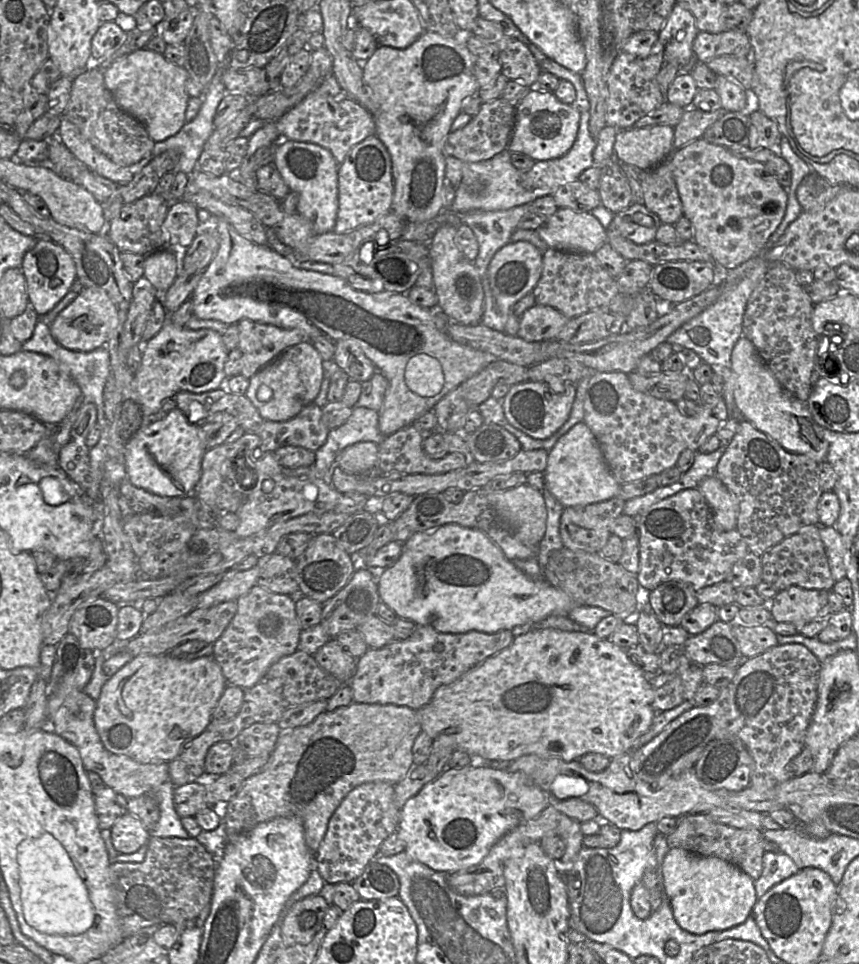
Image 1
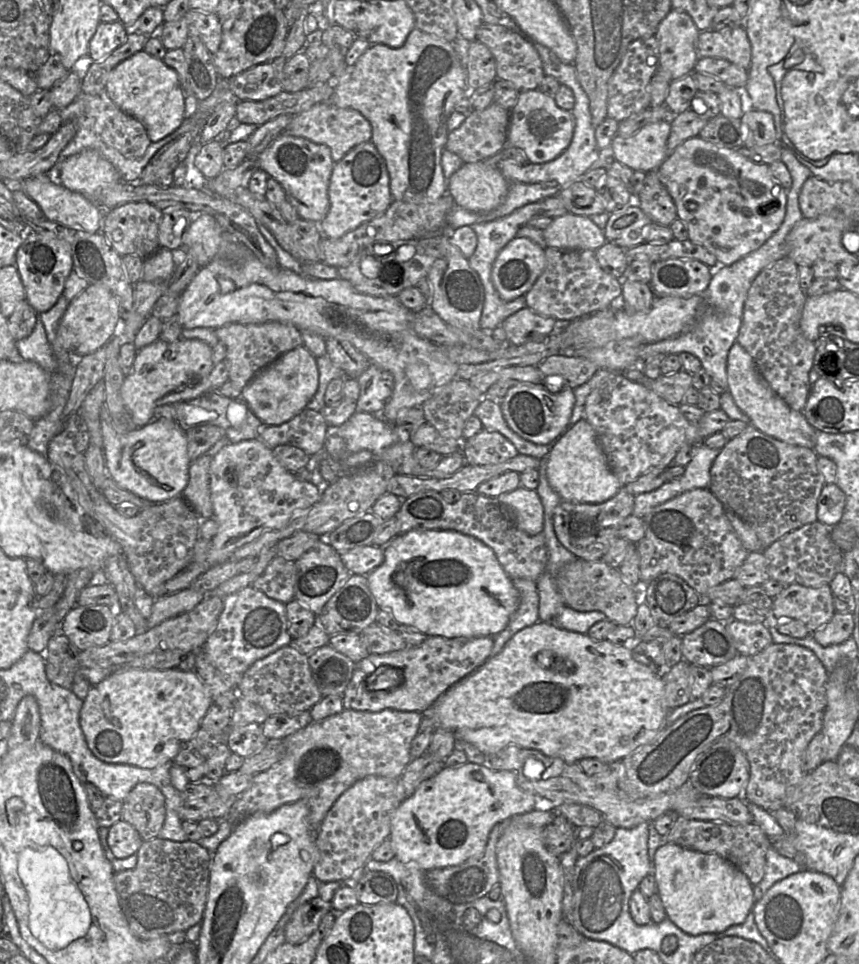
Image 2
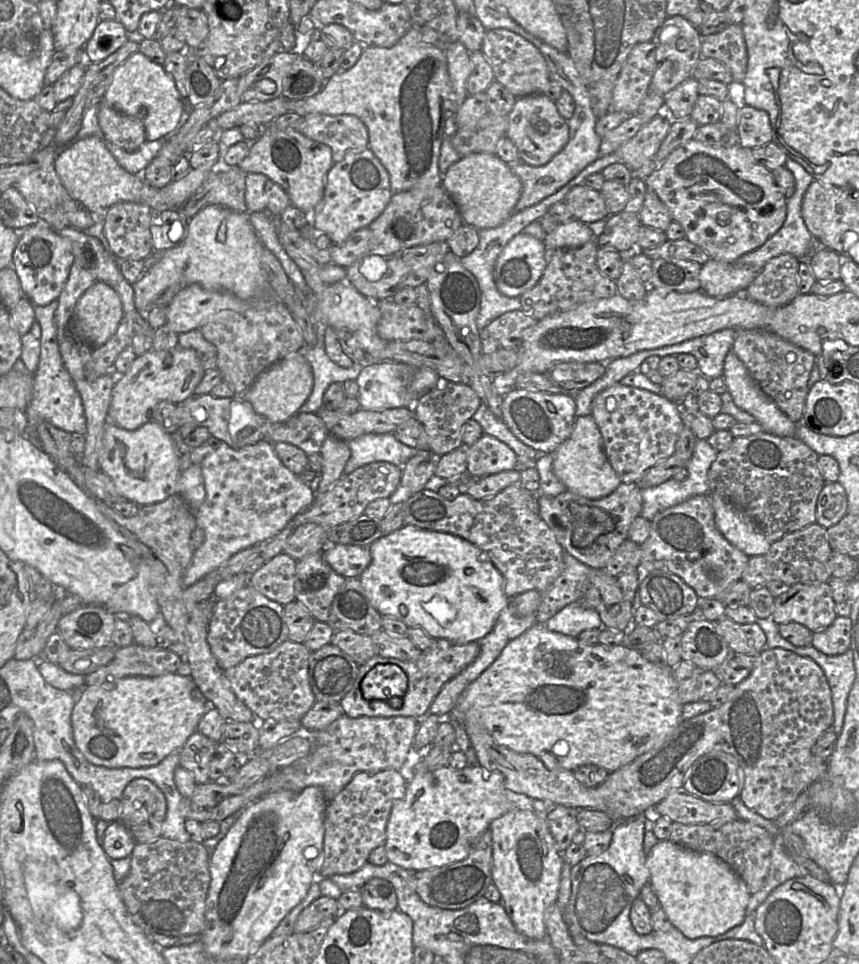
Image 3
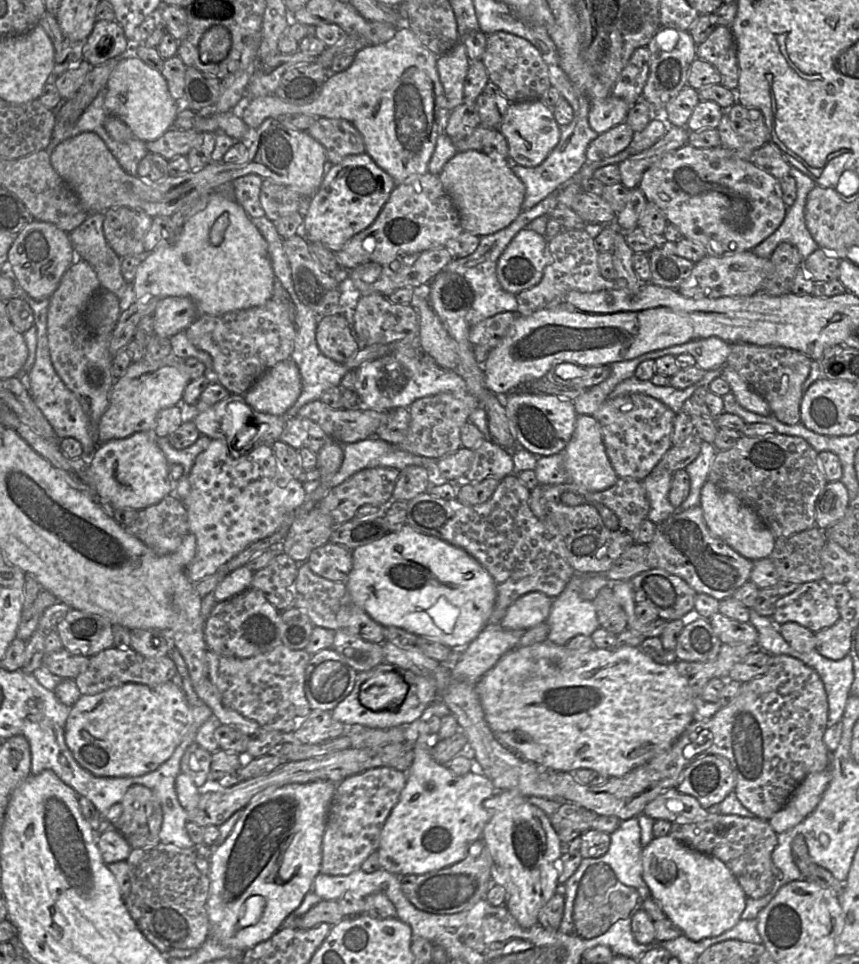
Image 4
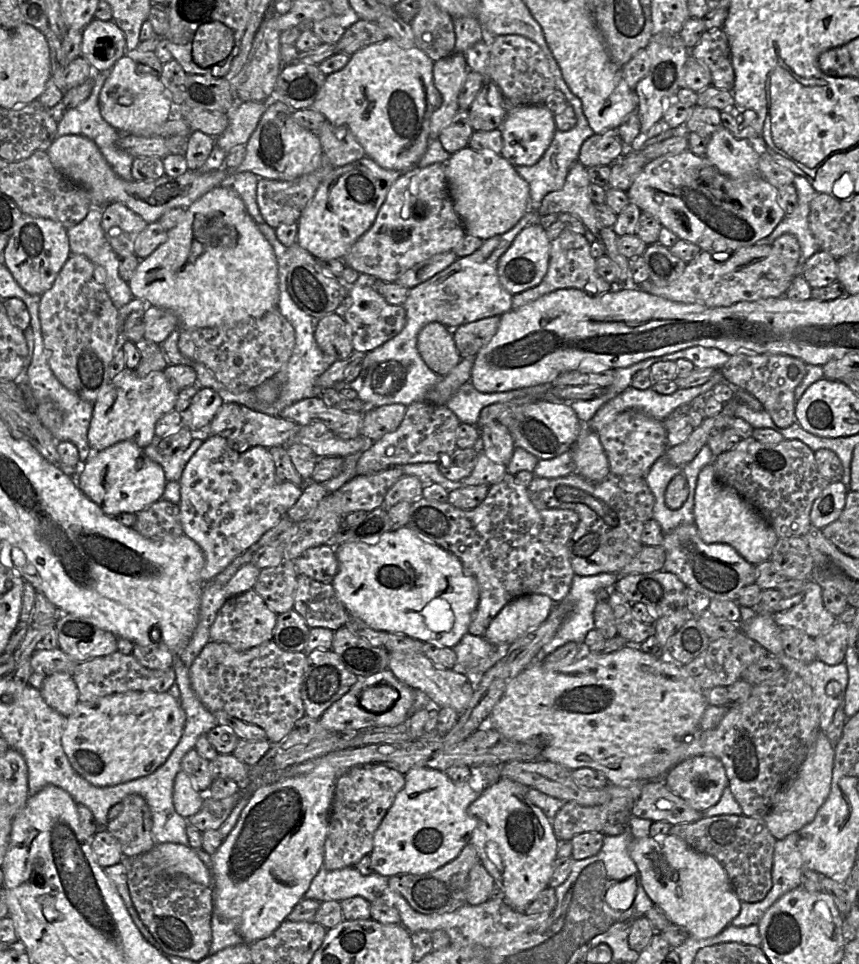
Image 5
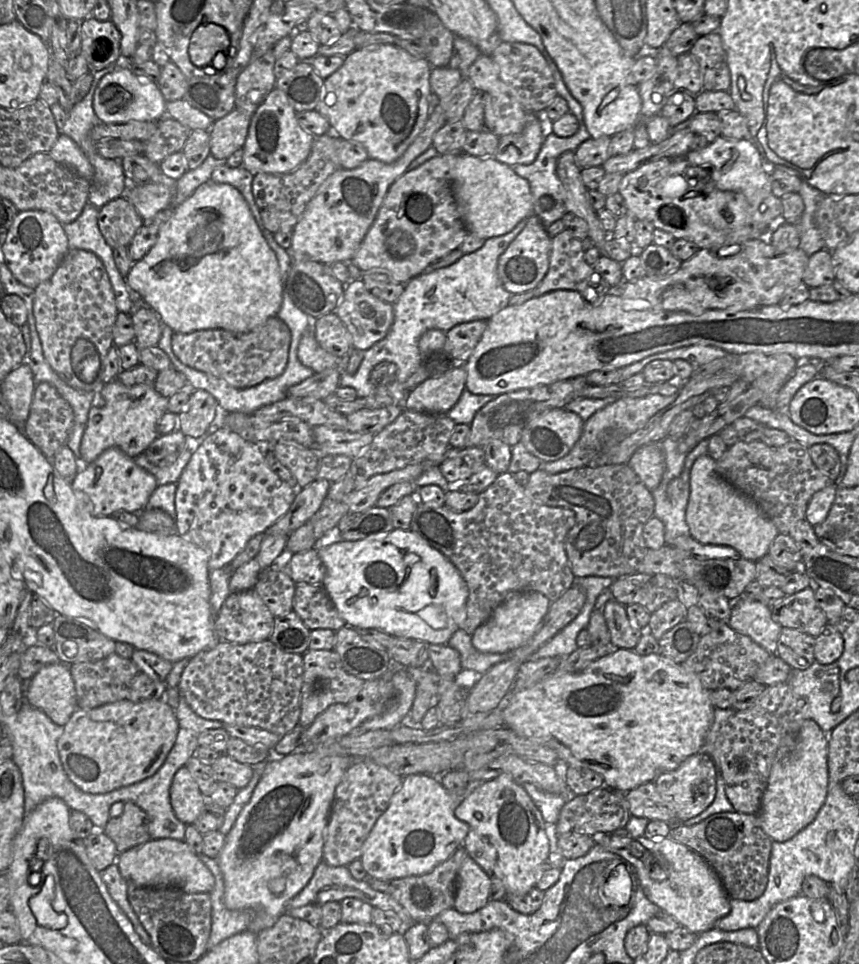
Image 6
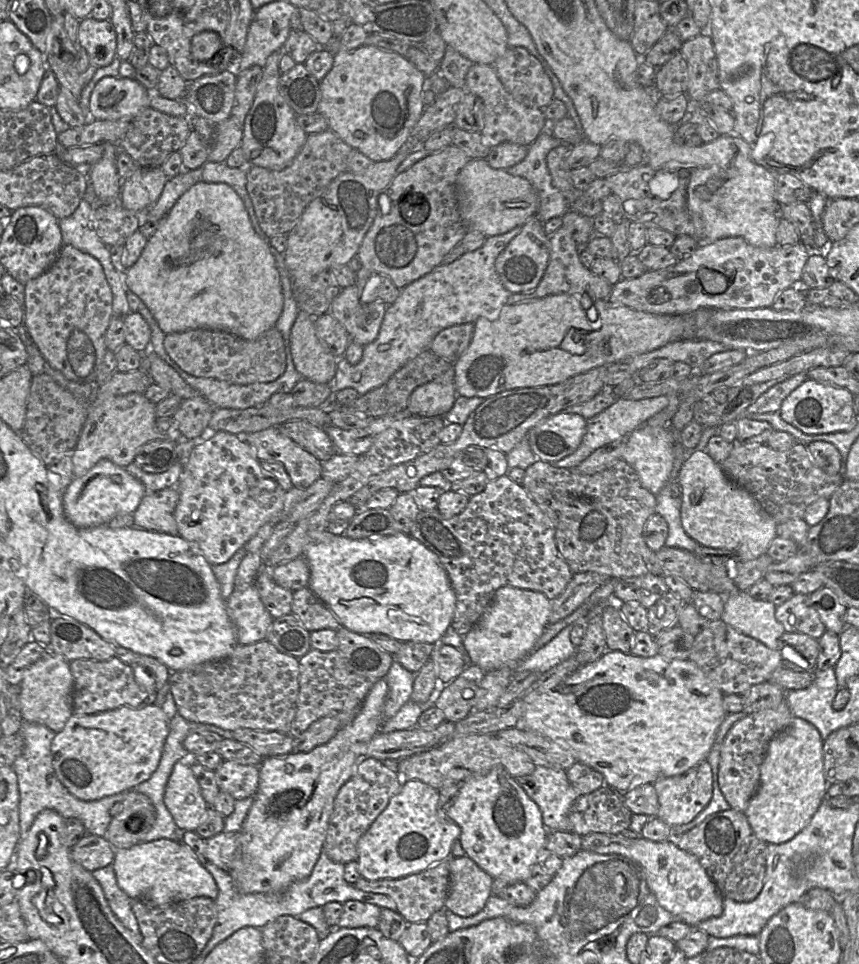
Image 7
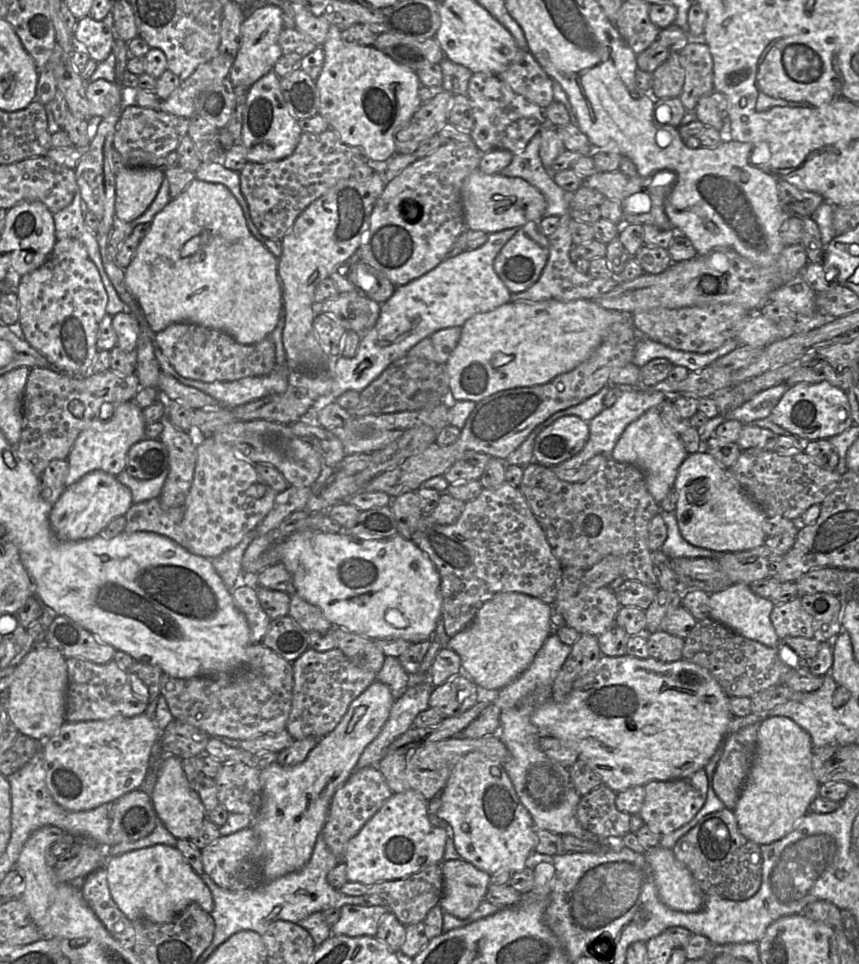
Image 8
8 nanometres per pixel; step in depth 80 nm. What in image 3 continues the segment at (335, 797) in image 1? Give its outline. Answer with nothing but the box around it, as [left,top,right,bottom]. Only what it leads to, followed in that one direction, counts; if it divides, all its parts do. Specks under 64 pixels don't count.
[277,714,418,801]

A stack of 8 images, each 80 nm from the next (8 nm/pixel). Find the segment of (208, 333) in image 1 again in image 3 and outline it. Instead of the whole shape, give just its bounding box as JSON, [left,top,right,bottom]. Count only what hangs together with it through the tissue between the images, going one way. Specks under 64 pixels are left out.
[108,346,205,431]

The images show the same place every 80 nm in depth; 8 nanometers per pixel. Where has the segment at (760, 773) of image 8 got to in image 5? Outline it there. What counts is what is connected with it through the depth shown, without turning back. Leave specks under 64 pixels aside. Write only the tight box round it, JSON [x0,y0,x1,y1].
[764,730,834,840]

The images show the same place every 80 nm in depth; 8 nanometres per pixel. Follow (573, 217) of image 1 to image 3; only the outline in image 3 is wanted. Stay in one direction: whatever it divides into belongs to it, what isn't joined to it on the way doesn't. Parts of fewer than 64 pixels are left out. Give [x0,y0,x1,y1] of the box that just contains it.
[544,219,595,249]

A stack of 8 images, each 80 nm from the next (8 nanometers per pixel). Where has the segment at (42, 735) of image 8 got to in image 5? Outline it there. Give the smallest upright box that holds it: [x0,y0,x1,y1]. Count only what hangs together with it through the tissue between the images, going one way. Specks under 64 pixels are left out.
[40,672,79,718]

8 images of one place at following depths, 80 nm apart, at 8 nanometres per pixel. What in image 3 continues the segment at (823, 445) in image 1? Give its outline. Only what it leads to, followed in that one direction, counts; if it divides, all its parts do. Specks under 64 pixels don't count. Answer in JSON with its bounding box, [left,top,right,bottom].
[723,349,797,437]

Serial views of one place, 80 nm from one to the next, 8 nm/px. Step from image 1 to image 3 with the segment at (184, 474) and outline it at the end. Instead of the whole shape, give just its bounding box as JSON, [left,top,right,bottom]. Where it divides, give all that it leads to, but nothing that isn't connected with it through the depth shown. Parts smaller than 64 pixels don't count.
[99,417,181,507]

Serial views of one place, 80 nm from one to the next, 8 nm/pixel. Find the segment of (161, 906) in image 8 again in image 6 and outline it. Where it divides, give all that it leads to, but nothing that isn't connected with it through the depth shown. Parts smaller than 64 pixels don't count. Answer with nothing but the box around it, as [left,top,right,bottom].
[115,838,215,893]

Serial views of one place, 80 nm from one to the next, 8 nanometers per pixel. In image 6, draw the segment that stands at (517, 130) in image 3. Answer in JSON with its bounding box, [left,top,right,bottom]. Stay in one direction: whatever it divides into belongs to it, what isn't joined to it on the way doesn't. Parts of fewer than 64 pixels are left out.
[494,114,550,166]

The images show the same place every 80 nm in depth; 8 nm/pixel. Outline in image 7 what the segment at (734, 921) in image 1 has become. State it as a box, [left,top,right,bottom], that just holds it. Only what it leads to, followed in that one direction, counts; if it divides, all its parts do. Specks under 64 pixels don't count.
[581,833,723,927]

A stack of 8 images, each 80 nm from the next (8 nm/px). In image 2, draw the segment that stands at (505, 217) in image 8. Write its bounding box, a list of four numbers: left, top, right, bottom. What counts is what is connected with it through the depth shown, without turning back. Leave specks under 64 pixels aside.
[447,163,508,212]

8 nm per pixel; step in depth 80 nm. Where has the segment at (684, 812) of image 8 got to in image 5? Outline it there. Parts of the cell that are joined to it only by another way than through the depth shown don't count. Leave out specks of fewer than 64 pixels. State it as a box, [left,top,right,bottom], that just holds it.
[661,755,729,812]

